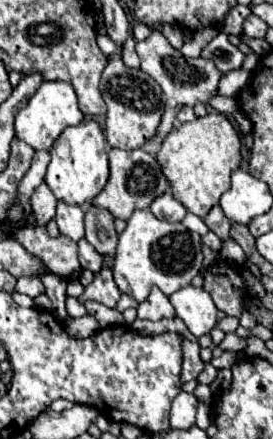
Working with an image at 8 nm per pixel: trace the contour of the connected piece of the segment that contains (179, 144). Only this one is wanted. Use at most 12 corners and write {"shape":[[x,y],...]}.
{"shape":[[223,113],[181,123],[157,153],[173,197],[205,217],[239,169]]}

